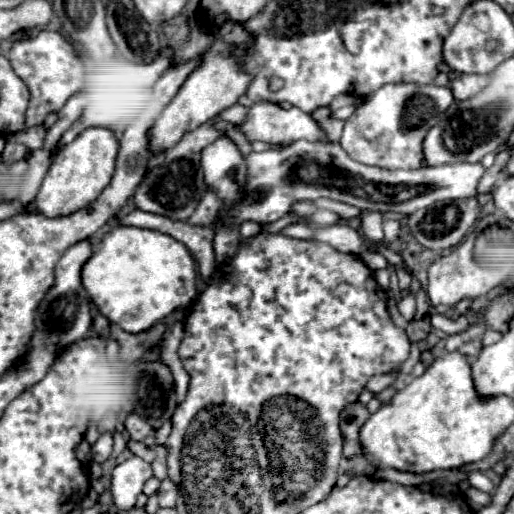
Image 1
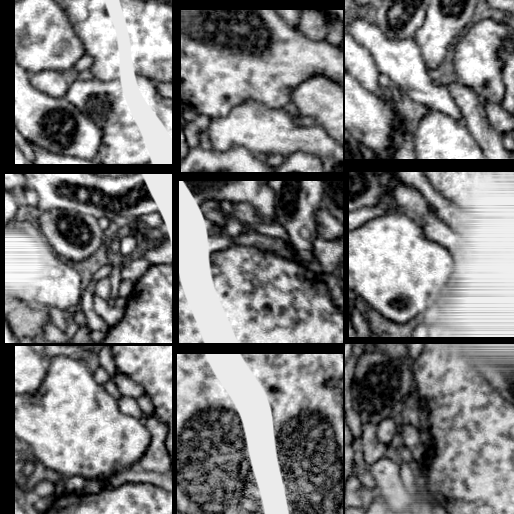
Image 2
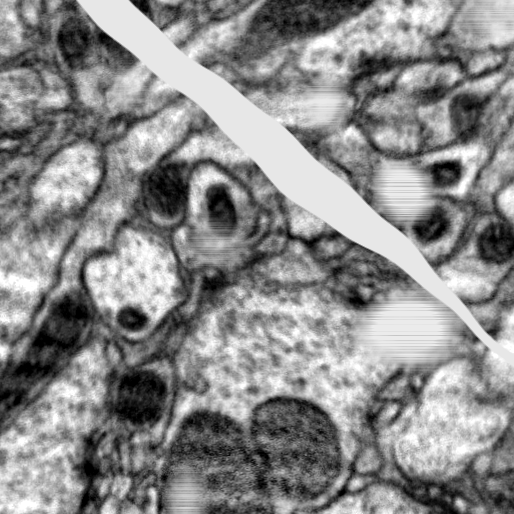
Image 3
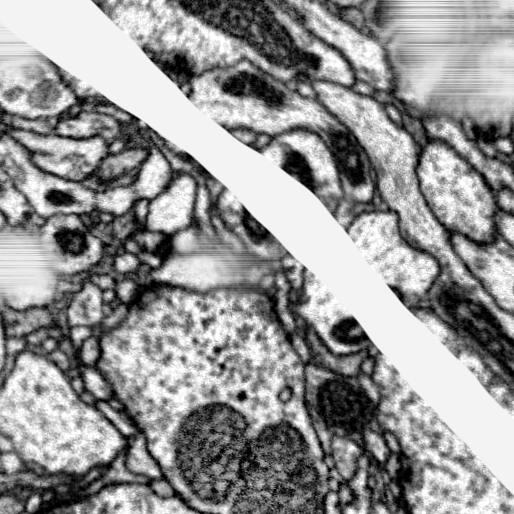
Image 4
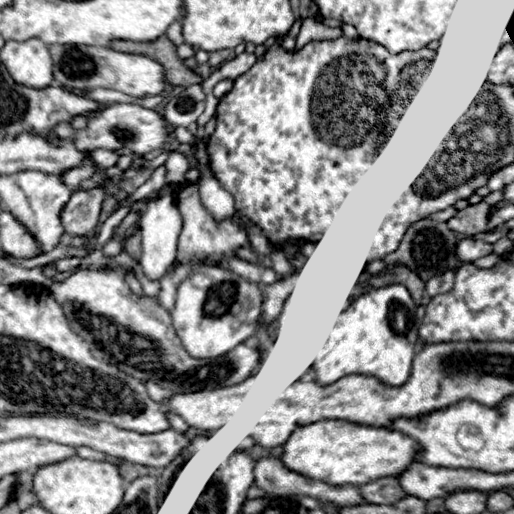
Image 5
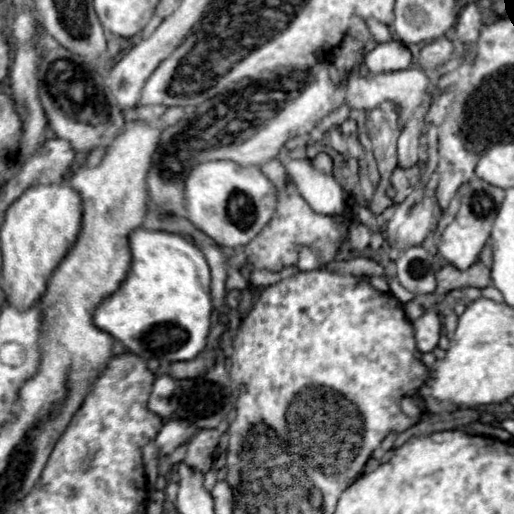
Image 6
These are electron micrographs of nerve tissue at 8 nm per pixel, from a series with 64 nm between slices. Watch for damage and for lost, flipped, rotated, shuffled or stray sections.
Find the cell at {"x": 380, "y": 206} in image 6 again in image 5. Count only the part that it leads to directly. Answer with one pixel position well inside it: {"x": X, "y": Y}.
{"x": 80, "y": 215}

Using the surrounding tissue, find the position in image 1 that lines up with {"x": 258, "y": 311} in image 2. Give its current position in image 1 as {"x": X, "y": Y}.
{"x": 279, "y": 308}

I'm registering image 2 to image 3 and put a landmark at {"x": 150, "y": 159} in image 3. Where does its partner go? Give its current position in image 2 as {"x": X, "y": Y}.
{"x": 360, "y": 133}

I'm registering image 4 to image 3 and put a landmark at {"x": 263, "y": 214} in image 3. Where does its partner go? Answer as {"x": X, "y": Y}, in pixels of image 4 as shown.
{"x": 215, "y": 205}

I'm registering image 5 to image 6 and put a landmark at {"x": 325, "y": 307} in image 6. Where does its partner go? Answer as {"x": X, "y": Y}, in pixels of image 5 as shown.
{"x": 250, "y": 158}

